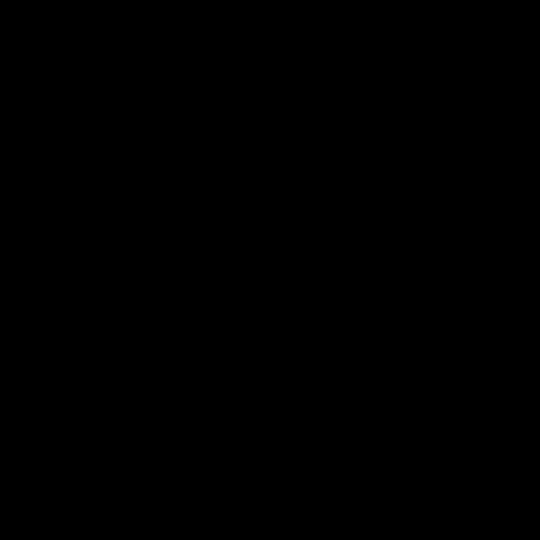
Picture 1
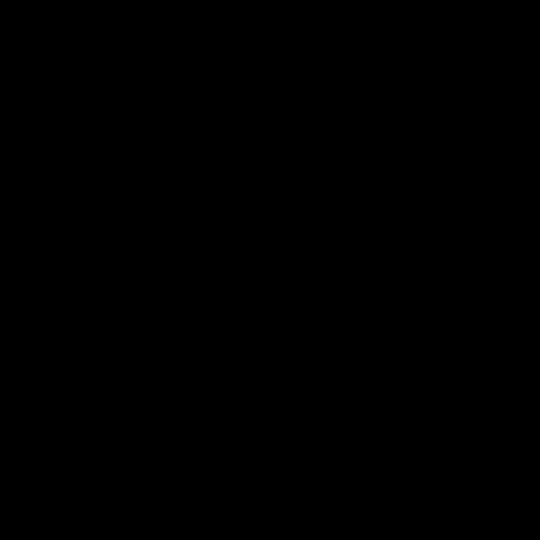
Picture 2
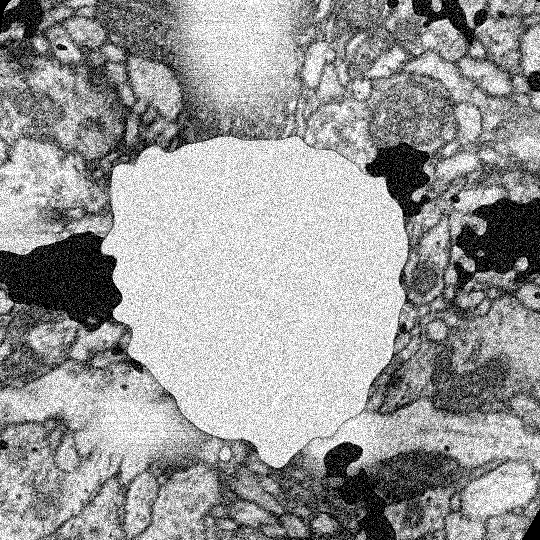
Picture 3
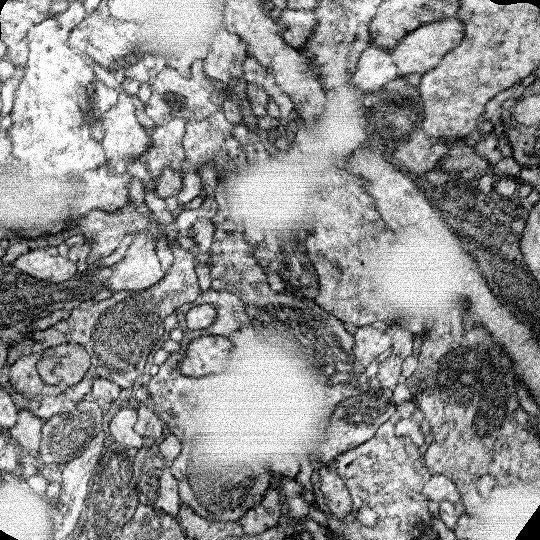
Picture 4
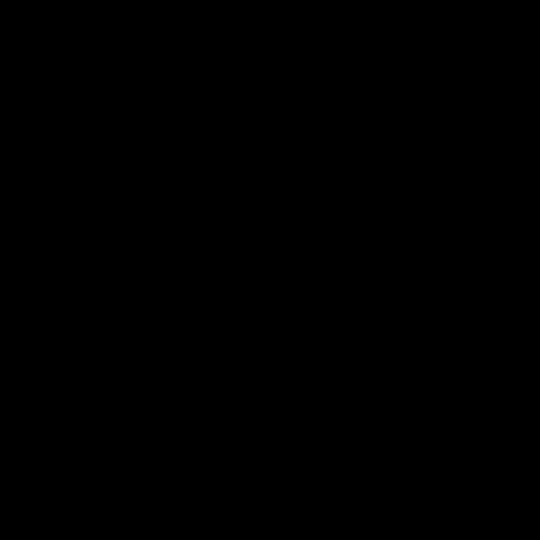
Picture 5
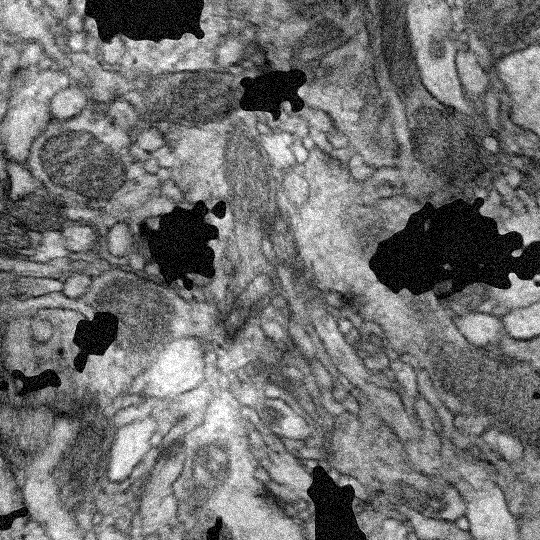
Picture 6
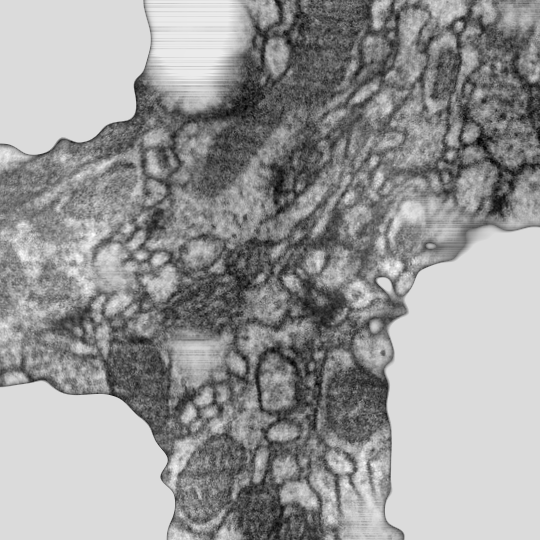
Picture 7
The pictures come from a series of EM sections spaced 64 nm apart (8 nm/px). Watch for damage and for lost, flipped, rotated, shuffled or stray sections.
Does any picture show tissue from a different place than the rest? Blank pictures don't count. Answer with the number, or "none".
none

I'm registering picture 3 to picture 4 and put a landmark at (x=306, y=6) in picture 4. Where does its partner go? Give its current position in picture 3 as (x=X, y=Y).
(x=70, y=449)

